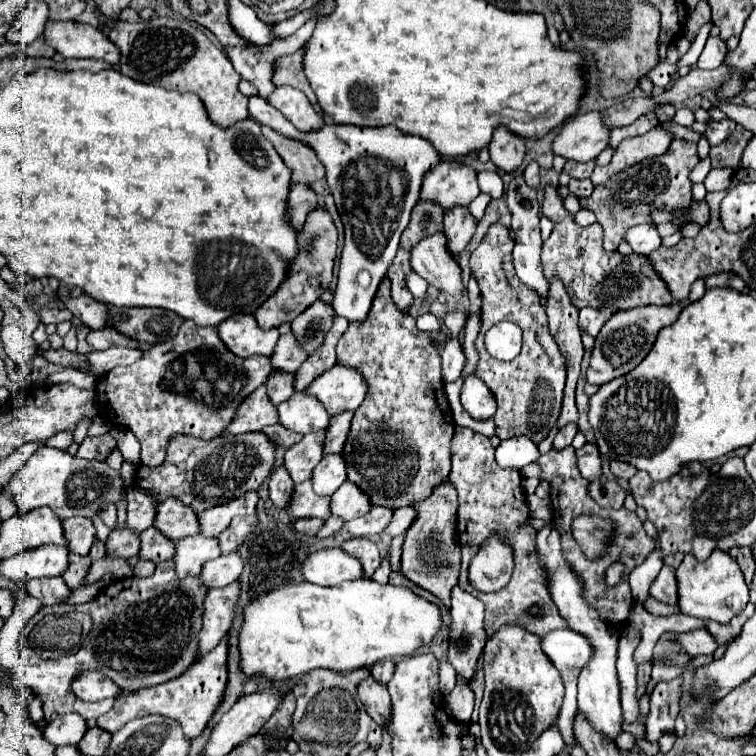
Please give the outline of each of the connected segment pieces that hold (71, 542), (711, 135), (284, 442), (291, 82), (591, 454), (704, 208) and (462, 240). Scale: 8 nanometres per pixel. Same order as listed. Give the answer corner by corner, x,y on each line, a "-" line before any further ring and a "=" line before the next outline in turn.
68,518
62,522
64,526
64,538
68,542
68,552
78,554
78,556
86,556
92,542
94,542
94,526
88,518
=
724,118
720,122
710,122
708,128
706,128
706,138
708,138
710,146
716,146
716,144
724,142
730,136
732,128
736,128
736,122
732,122
730,118
=
274,424
274,426
268,426
268,428
262,428
262,432
280,448
290,448
294,446
302,436
296,436
294,432
288,432
284,426
280,424
=
294,52
292,56
282,56
274,62
274,72
272,72
272,84
280,86
280,84
288,84
288,86
294,86
294,88
300,88
310,104
314,106
314,110
324,116
324,112
320,110
318,102
316,102
316,96
304,76
304,70
302,70
302,58
304,58
304,52
=
584,444
582,448
576,450
576,458
578,458
578,470
586,480
594,480
600,472
600,452
596,448
596,444
=
702,200
702,202
694,202
694,204
692,204
692,212
688,212
688,214
676,212
676,216
682,220
682,224
686,224
686,222
690,220
690,222
696,222
696,224
700,224
700,226
706,226
708,220
710,220
710,208
708,208
708,204
=
452,208
444,216
444,236
448,240
448,252
458,256
470,242
476,230
476,220
470,216
468,208

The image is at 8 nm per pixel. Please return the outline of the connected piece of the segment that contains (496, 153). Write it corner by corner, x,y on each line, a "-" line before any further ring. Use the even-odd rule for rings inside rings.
498,128
494,132
494,138
488,150
494,166
508,174
514,172
524,162
524,156
526,156
524,140
520,140
518,136
512,136
512,132
504,132
504,128

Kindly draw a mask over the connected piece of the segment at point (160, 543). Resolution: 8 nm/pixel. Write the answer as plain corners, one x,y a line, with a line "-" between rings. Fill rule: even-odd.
148,528
140,534
140,552
138,552
140,560
150,560
158,564
170,560
172,552
174,552
172,540
164,540
164,536
156,532
156,528

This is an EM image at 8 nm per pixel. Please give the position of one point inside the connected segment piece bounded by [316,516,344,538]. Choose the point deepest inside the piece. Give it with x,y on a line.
333,524

